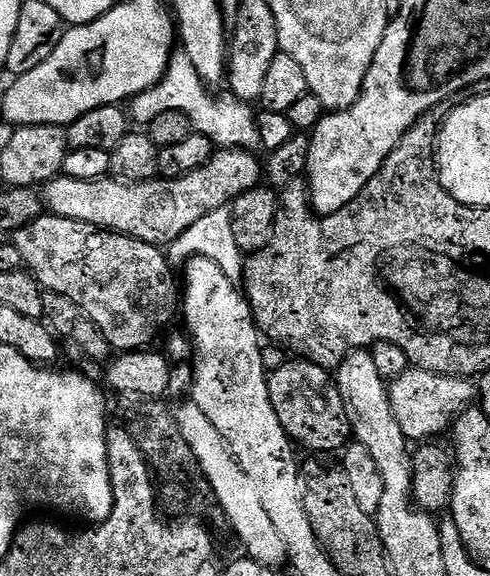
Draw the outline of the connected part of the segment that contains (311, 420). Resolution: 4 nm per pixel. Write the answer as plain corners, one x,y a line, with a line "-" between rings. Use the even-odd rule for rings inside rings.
297,360
294,366
281,366
271,374
273,403
277,409
283,428
292,437
298,447
306,446
309,450
337,450
348,438
354,437
353,423
345,401
344,393
328,369
308,360

